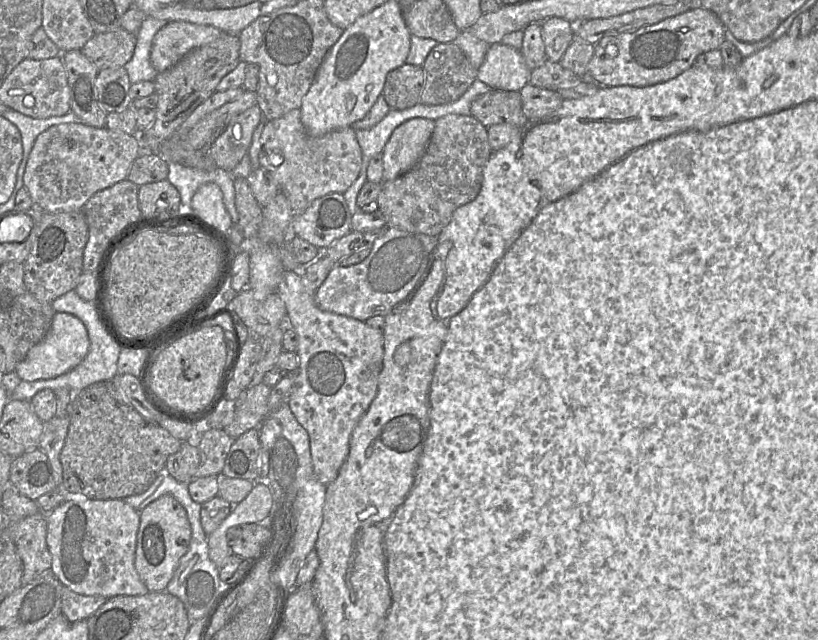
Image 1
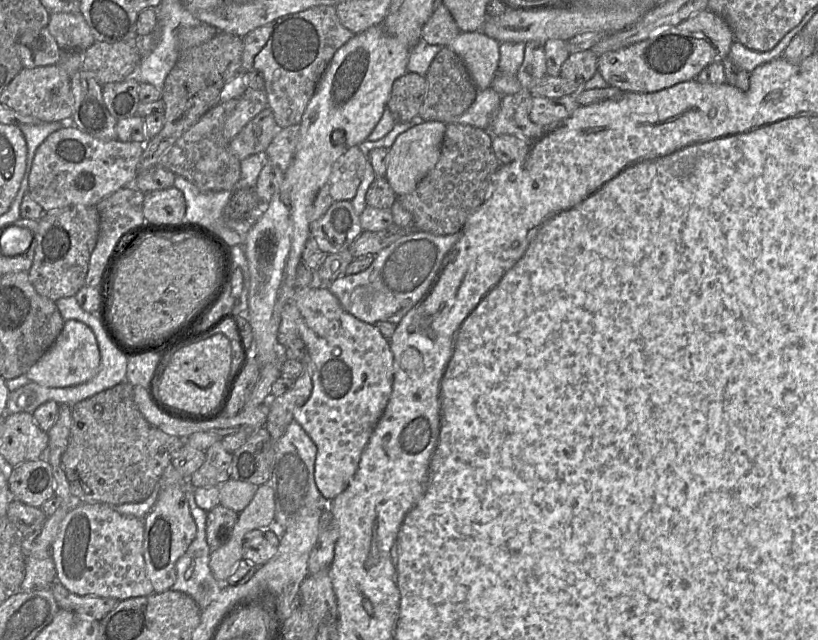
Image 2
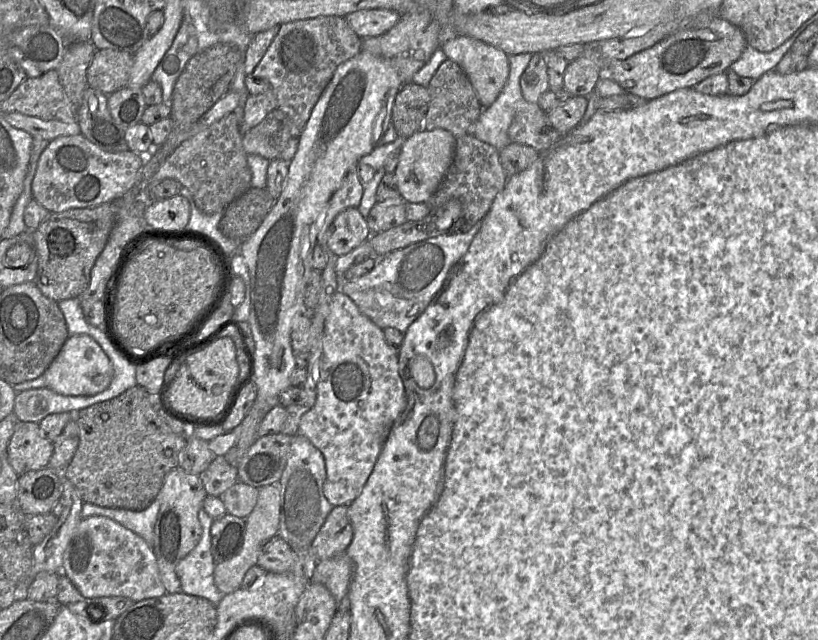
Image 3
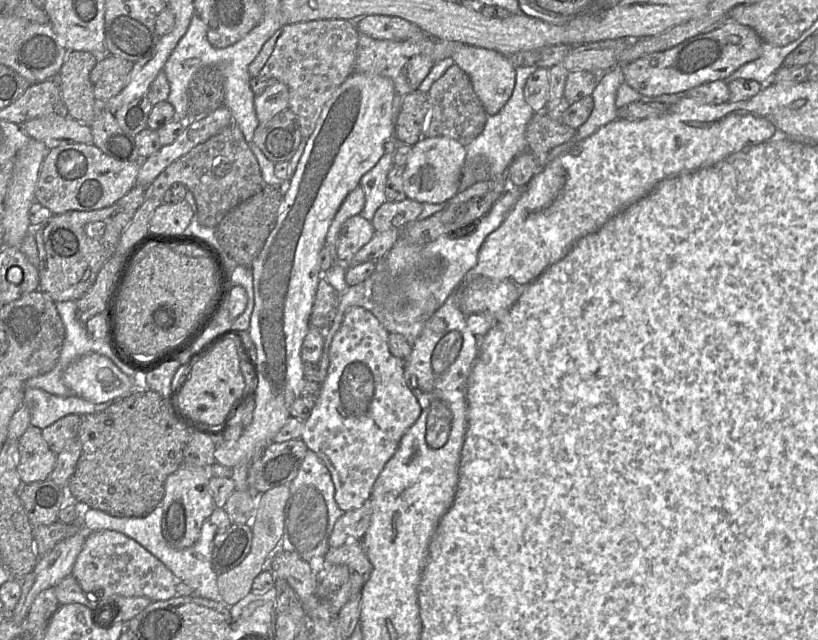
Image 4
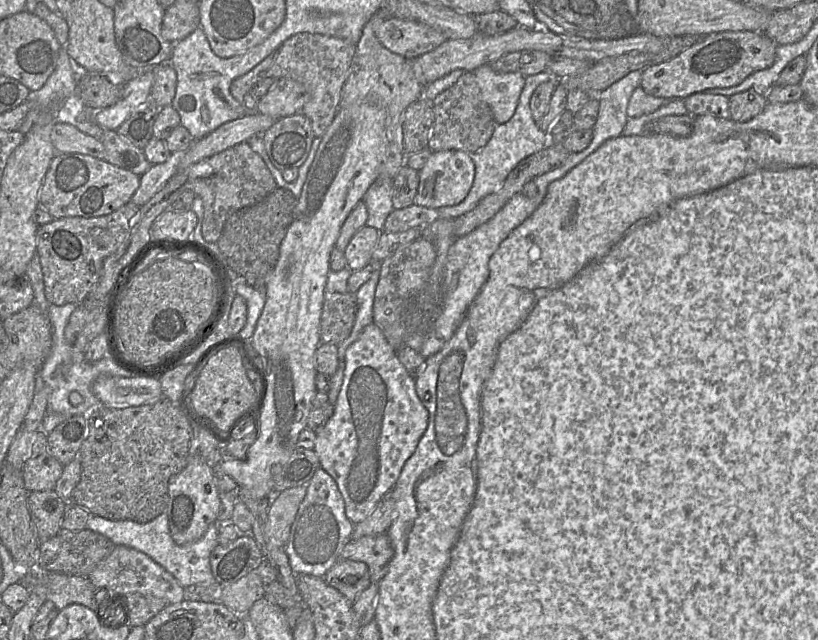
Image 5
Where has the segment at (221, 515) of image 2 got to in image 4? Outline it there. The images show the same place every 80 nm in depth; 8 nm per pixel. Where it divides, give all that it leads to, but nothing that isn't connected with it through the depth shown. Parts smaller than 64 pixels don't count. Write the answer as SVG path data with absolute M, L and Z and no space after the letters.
M232 523L225 531L218 530L212 543L212 567L217 575L238 566L249 554L252 530L248 524Z

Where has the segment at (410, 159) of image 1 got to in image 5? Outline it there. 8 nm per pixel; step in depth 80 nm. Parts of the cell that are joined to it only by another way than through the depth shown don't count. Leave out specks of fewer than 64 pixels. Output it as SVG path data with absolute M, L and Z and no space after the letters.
M461 150L431 152L418 173L419 186L414 204L435 209L461 203L469 193L475 176L474 163L470 154Z

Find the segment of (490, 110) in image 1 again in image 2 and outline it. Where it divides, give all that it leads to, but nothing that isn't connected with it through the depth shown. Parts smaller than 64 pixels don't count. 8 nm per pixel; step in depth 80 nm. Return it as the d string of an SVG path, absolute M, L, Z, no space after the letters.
M527 89L516 94L503 95L498 110L486 129L491 135L510 134L532 143L552 130L542 127L530 119L532 95Z

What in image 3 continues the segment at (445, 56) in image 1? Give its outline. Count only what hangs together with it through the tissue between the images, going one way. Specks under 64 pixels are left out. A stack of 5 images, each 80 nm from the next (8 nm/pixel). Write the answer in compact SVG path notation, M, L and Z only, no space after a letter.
M447 58L433 75L427 89L430 101L423 121L423 129L427 131L445 129L455 137L468 133L468 128L478 120L483 107L472 83L460 65Z

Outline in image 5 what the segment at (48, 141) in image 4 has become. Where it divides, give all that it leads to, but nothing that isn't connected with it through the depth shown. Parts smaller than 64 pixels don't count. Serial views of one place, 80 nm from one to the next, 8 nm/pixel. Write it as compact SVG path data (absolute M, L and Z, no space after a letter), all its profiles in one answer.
M56 121L52 126L50 139L57 153L75 153L106 160L103 144L69 122Z

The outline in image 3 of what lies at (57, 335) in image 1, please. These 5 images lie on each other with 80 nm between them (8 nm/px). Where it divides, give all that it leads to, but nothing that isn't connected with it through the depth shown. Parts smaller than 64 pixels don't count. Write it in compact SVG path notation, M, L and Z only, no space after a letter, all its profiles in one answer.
M89 335L69 336L58 356L44 373L47 388L67 396L94 396L105 391L113 379L113 366L100 345Z

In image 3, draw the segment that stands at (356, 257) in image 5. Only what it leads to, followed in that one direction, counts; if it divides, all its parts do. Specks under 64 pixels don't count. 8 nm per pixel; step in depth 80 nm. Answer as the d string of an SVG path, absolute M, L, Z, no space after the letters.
M347 208L330 225L327 247L339 257L357 248L371 235L366 219L358 209Z

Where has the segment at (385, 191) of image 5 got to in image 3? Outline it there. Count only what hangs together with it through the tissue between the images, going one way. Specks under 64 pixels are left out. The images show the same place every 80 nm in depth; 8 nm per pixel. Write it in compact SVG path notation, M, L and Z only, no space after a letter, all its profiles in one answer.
M398 135L391 143L376 146L369 154L363 156L358 163L363 195L357 209L365 219L377 203L377 187L387 173L384 167L386 159L390 154L400 149L402 142L402 137Z

